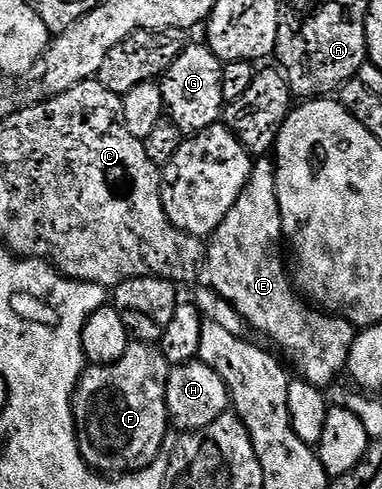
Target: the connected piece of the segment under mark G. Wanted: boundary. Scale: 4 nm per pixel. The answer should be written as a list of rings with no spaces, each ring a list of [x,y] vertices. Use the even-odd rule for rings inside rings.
[[[207,44],[181,48],[173,63],[159,78],[160,100],[163,112],[181,129],[184,135],[193,135],[208,129],[221,120],[220,108],[223,107],[222,85],[220,83],[222,61]]]

